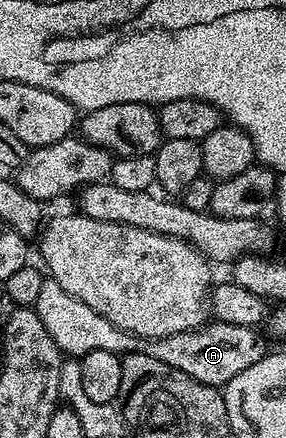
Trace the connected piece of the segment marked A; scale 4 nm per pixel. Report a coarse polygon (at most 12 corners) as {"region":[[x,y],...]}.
{"region":[[226,321],[150,340],[155,359],[223,387],[267,346]]}

